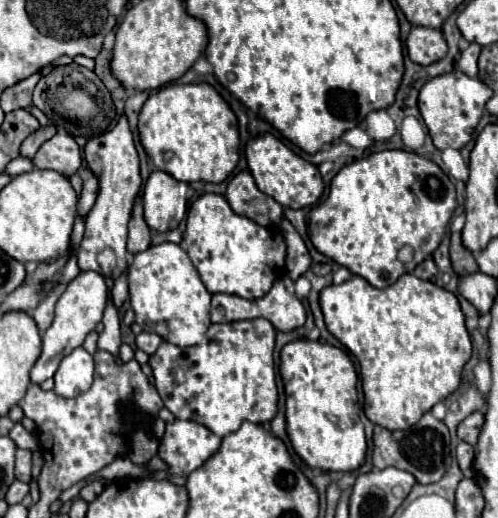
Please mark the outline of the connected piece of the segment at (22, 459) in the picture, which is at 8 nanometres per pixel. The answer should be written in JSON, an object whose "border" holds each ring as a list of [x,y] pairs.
{"border":[[[18,448],[16,450],[16,478],[30,482],[32,480],[30,468],[32,468],[32,452]]]}

